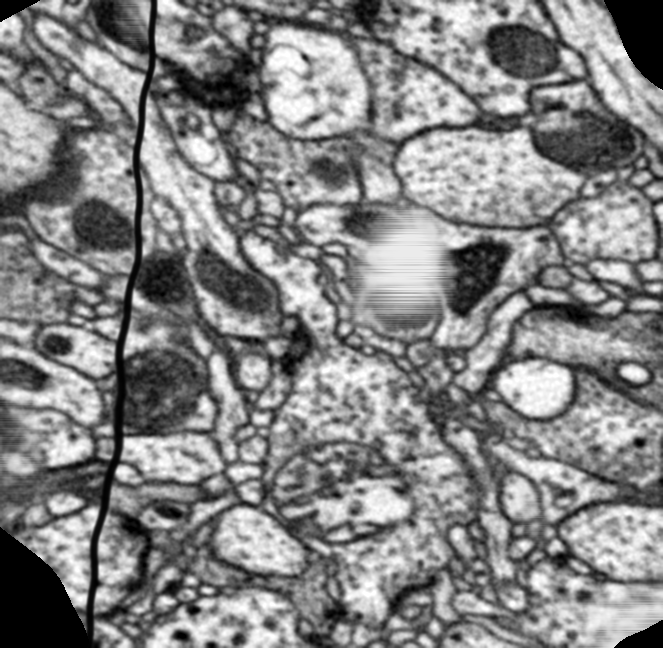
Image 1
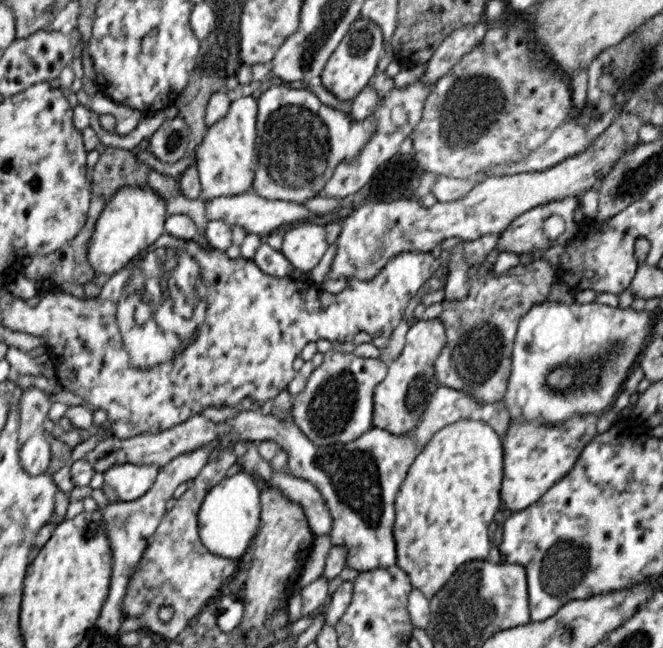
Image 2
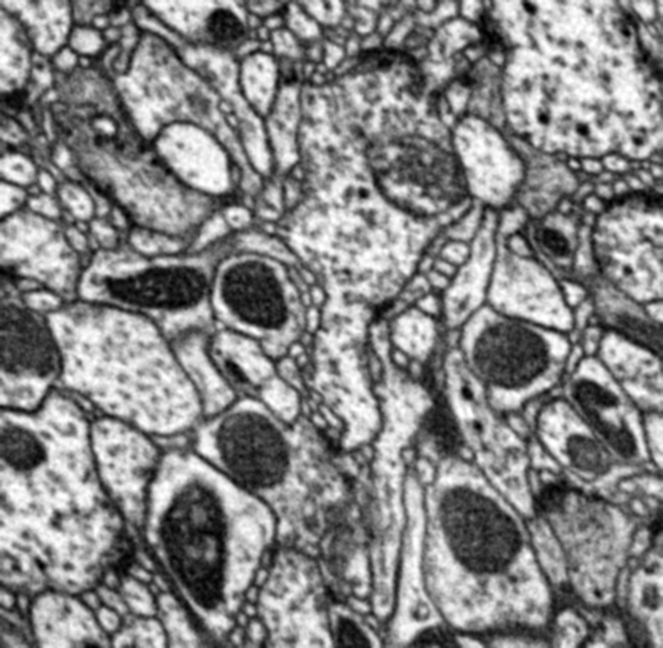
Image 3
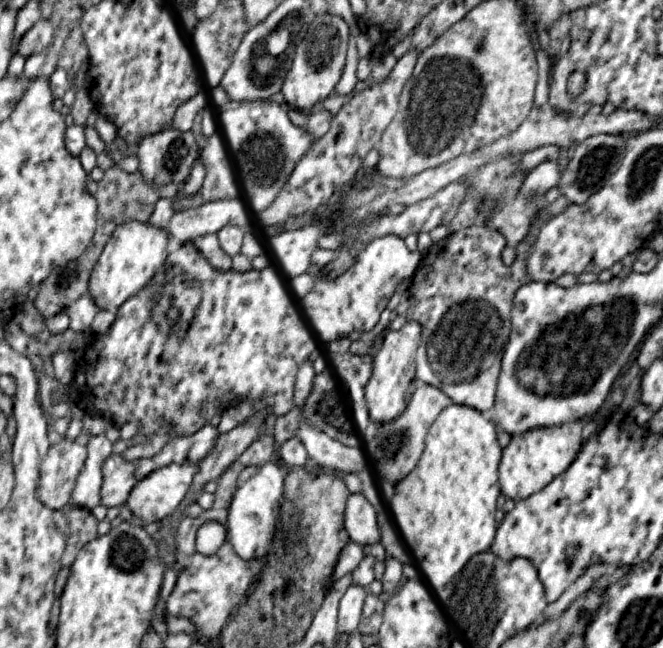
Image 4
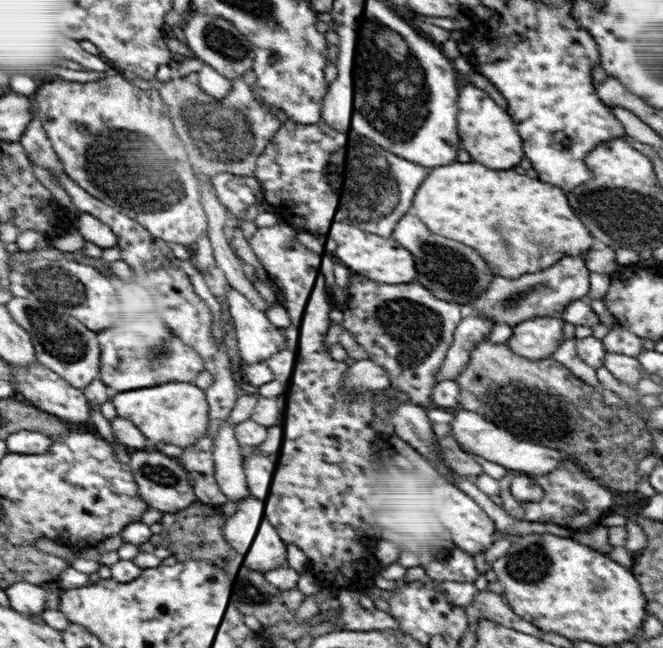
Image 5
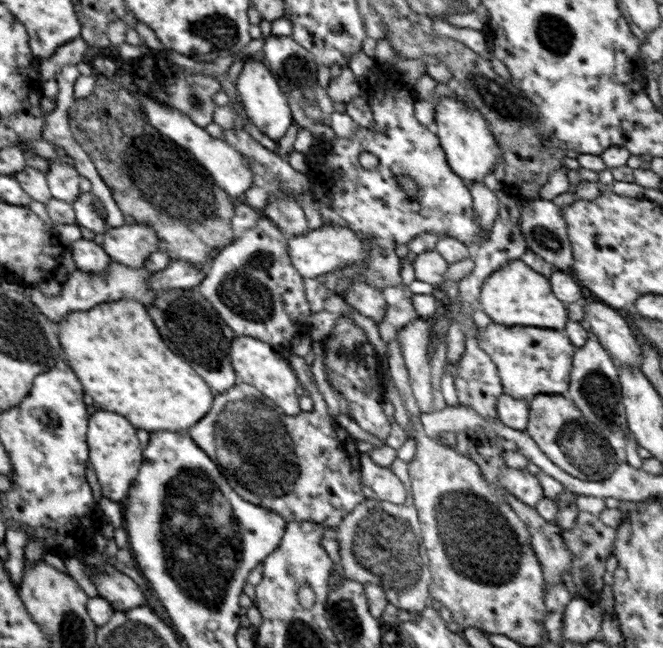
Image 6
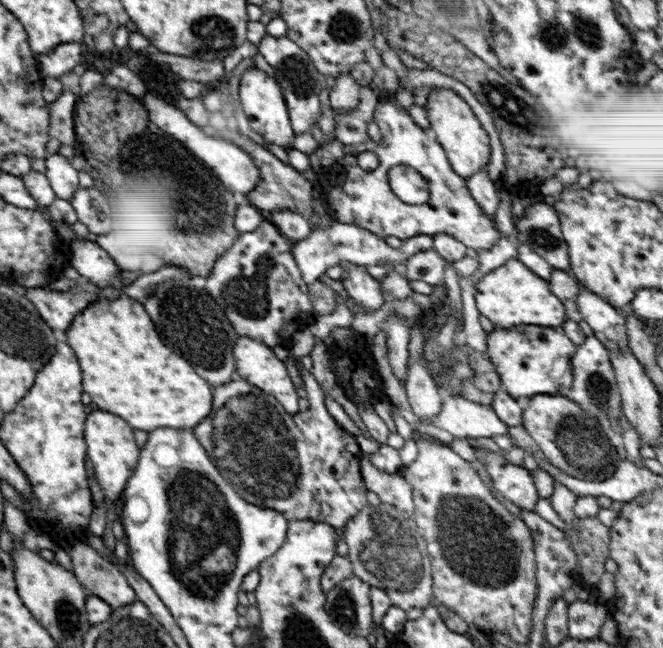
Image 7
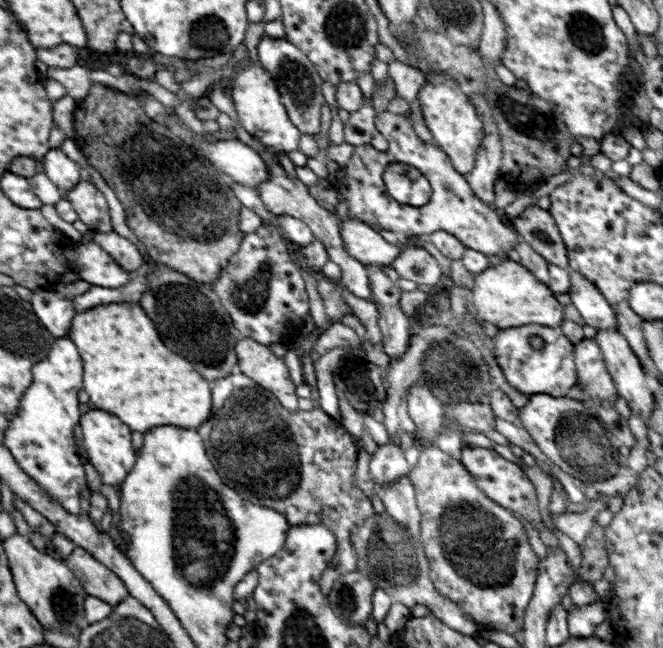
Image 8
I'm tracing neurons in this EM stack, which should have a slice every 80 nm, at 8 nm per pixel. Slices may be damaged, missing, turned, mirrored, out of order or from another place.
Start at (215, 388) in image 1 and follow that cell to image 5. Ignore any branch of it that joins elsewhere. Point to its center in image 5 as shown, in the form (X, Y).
(227, 454)

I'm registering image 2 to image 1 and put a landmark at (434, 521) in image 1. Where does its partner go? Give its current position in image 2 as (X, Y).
(117, 397)

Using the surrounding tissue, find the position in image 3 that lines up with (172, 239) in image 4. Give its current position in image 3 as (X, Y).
(480, 203)

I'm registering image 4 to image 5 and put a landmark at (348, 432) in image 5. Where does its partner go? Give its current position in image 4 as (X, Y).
(237, 363)

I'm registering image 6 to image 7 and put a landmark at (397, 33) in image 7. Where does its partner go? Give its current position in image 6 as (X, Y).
(397, 33)

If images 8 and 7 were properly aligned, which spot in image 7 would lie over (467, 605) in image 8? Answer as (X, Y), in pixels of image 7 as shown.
(467, 605)

